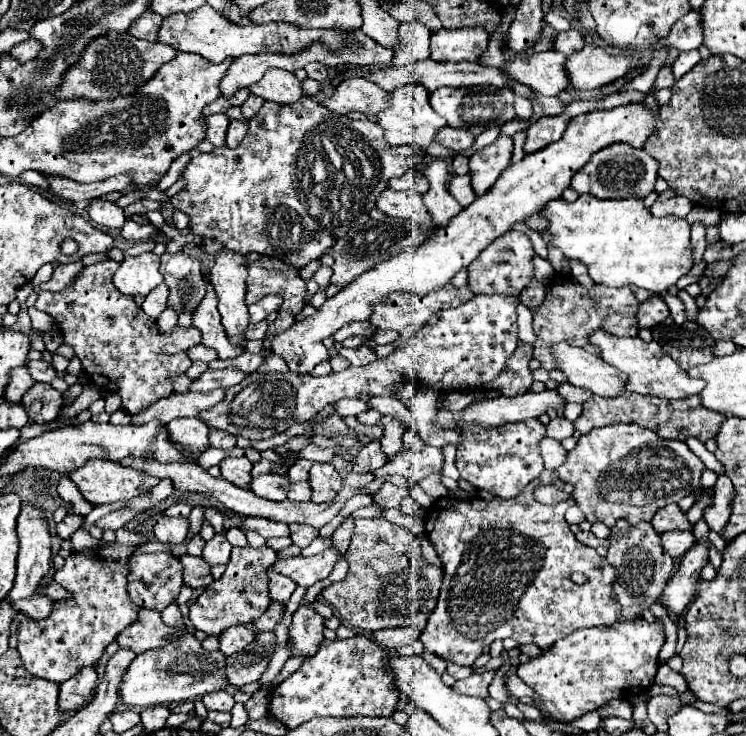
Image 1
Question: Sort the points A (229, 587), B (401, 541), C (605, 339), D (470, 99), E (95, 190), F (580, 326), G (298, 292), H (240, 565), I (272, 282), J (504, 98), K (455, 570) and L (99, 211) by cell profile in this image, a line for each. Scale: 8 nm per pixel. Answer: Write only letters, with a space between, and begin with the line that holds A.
A H
B
C
D J
E
F
G I
K
L

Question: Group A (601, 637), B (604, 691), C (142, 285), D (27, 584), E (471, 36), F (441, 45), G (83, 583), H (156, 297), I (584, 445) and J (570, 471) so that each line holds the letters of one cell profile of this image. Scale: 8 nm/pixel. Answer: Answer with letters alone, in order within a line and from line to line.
A B
C
D
E F
G
H
I J

